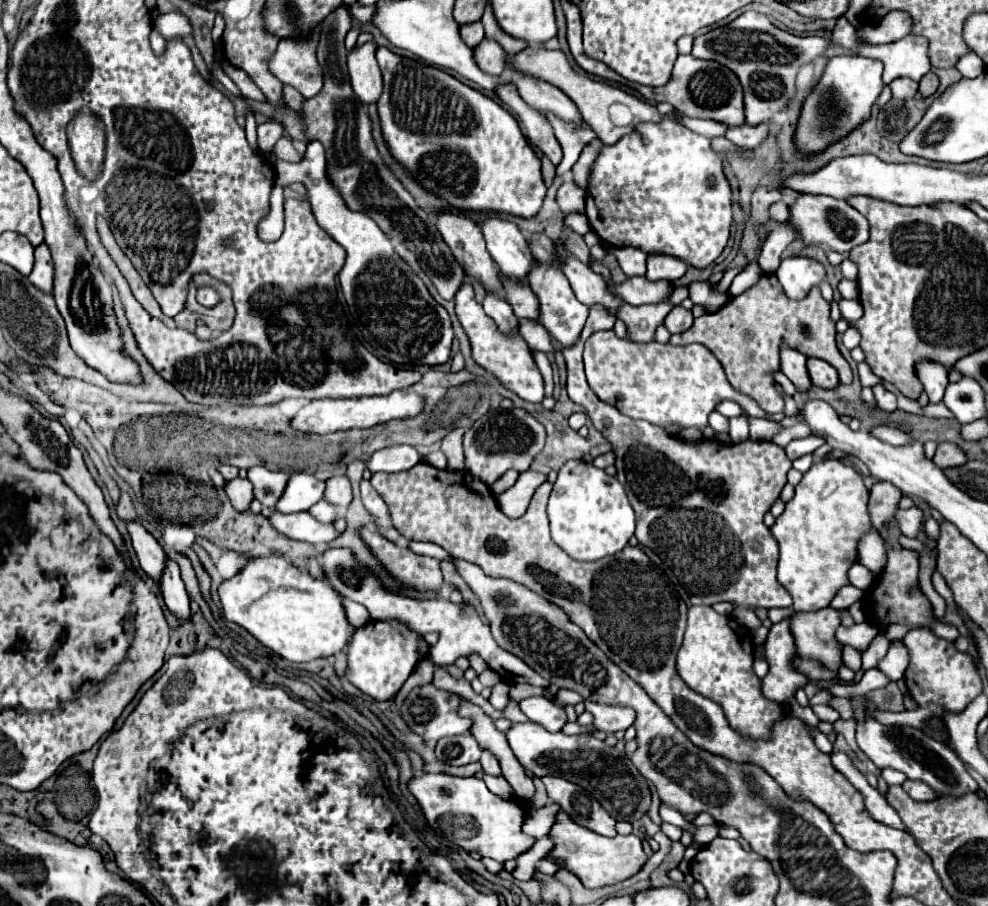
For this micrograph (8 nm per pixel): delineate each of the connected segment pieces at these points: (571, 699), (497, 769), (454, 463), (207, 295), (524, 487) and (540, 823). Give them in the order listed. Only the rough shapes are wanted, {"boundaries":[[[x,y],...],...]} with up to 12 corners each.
{"boundaries":[[[561,688],[557,692],[557,706],[583,702],[581,694]],[[483,750],[481,766],[487,774],[501,774],[499,760]],[[455,428],[441,442],[449,470],[465,464],[463,428]],[[211,287],[199,288],[197,299],[200,304],[212,307],[220,296]],[[527,470],[497,496],[509,518],[525,514],[545,474]],[[559,804],[530,810],[523,826],[535,840],[555,824]]]}

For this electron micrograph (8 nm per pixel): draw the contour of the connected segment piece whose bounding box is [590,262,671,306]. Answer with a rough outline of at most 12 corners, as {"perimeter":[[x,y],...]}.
{"perimeter":[[592,262],[610,292],[633,306],[659,304],[671,292],[669,282],[645,276],[616,284],[604,265]]}

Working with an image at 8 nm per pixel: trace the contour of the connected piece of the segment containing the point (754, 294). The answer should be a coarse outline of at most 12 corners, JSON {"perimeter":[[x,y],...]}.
{"perimeter":[[775,274],[695,318],[671,344],[697,342],[735,390],[783,412],[781,346],[829,362],[831,304],[819,286],[791,300]]}

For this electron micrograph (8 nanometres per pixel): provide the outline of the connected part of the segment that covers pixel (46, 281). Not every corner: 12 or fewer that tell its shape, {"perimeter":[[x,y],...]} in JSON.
{"perimeter":[[45,244],[35,248],[29,282],[51,294],[53,262]]}

